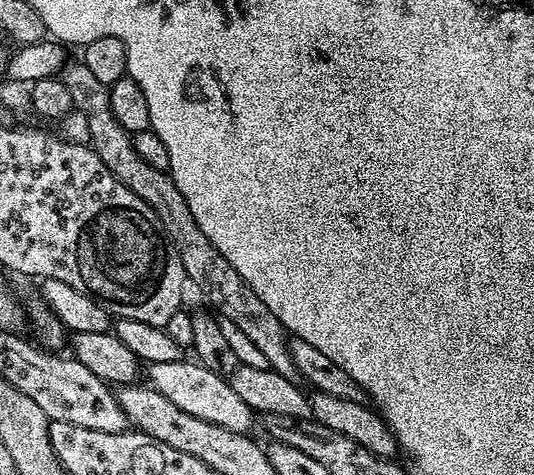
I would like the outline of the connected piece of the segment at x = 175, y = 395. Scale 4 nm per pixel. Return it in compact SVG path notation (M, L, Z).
M195 359L149 364L146 369L146 381L152 388L166 395L170 403L182 407L182 411L187 411L197 419L206 419L206 423L218 423L218 427L226 427L235 433L248 433L251 430L254 420L252 409L246 407L242 399L238 399L238 394L232 390L227 379L219 377Z

